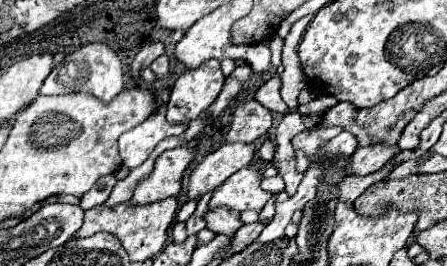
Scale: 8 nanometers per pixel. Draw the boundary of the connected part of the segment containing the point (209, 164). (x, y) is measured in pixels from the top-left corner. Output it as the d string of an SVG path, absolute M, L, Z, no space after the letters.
M228 143L208 153L188 179L188 199L200 199L204 193L216 191L232 173L246 167L256 151L256 143Z

